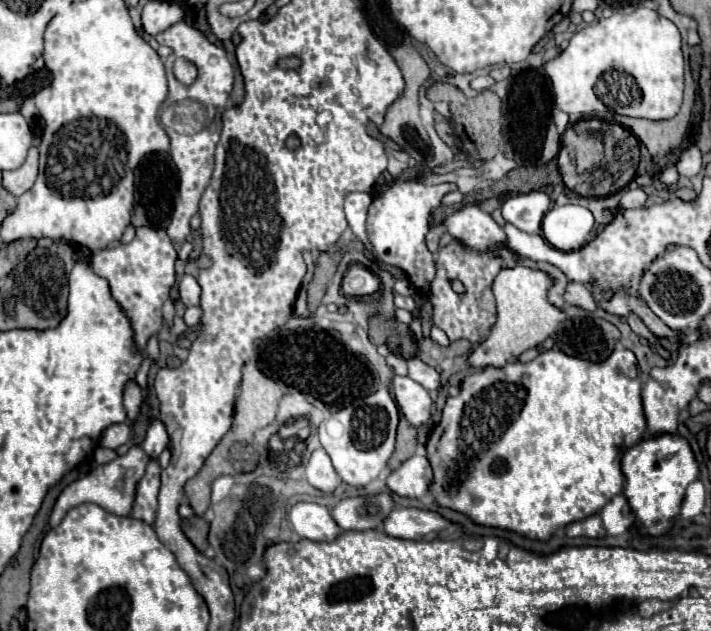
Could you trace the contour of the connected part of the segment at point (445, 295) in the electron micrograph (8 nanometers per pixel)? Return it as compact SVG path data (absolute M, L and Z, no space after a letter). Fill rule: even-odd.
M451 241L449 245L445 245L437 253L437 261L435 261L437 273L429 285L431 287L429 301L433 305L433 323L439 329L443 329L451 341L469 339L471 343L479 343L495 325L495 297L491 291L493 279L499 273L499 269L515 267L515 265L519 265L519 259L507 247L477 253L457 241ZM453 279L459 279L465 285L467 291L463 295L451 289Z

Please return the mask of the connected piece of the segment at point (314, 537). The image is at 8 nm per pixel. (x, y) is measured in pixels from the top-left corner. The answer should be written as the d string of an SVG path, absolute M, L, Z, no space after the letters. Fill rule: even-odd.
M297 503L289 511L289 523L299 537L311 541L335 541L341 533L329 509L317 503Z

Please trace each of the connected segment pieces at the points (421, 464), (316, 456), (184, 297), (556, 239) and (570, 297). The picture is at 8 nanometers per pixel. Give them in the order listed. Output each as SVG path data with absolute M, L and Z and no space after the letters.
M425 455L409 457L399 469L395 469L387 477L387 485L393 493L401 497L417 497L417 499L429 493L431 481L433 481L431 463L427 461Z
M323 449L313 451L313 455L307 463L305 475L307 475L307 481L323 493L333 493L337 489L337 485L341 483L339 475L335 473L335 469L331 465L331 459L327 457L327 453Z
M183 275L183 279L179 281L179 297L181 297L181 303L185 307L199 305L201 287L199 287L199 283L197 283L197 279L193 275Z
M555 205L543 217L543 237L559 251L575 251L591 241L593 213L581 205Z
M569 281L567 283L567 289L563 293L563 299L567 305L581 305L583 309L587 311L593 311L595 309L595 303L593 303L593 297L591 297L591 291L585 289L581 283L577 281Z

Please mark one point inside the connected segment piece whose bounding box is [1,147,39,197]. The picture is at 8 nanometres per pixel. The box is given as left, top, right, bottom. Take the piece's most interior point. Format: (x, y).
(16, 182)

